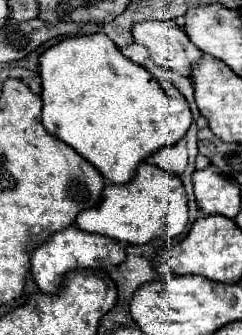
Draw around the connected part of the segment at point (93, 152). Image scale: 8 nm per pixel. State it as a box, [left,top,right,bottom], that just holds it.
[39,34,191,184]

